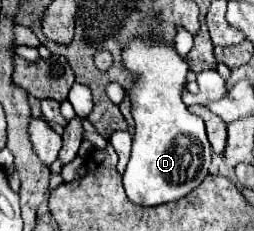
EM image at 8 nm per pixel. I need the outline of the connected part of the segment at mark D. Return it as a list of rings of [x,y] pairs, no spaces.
[[[150,39],[130,41],[122,57],[124,65],[136,75],[136,85],[130,89],[136,133],[132,139],[132,155],[124,171],[126,195],[134,205],[142,207],[178,201],[204,181],[212,155],[204,121],[190,113],[180,99],[188,65],[178,57],[172,45]]]

